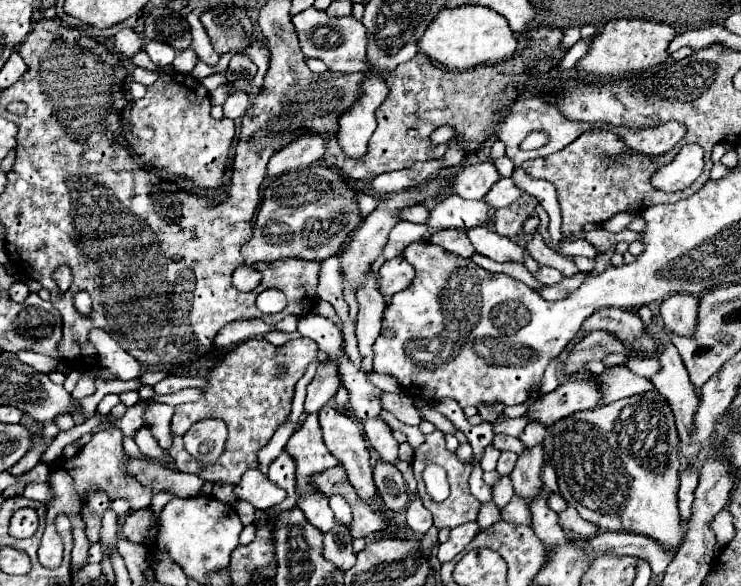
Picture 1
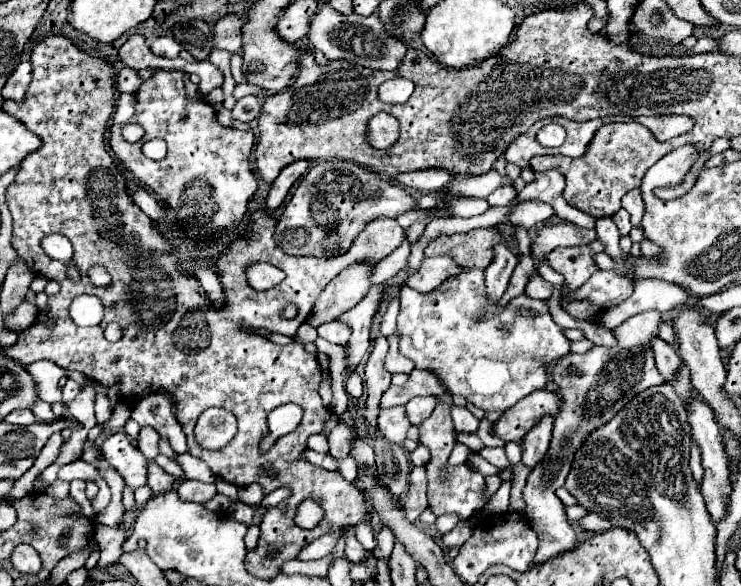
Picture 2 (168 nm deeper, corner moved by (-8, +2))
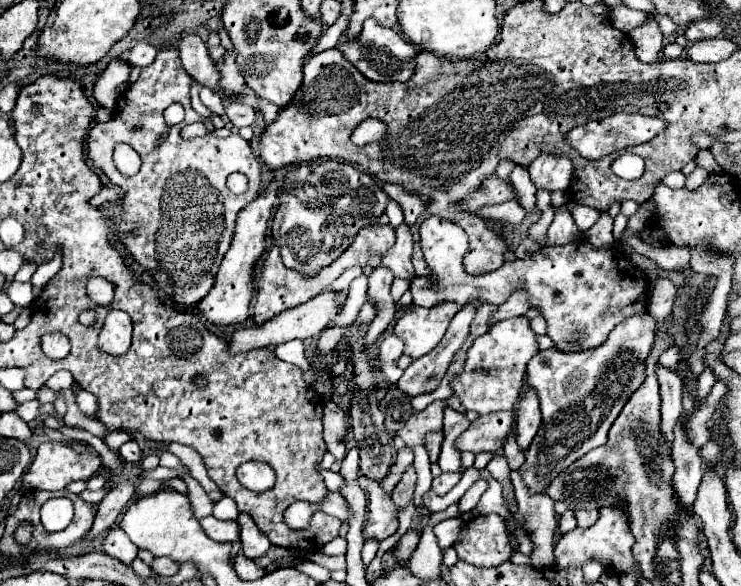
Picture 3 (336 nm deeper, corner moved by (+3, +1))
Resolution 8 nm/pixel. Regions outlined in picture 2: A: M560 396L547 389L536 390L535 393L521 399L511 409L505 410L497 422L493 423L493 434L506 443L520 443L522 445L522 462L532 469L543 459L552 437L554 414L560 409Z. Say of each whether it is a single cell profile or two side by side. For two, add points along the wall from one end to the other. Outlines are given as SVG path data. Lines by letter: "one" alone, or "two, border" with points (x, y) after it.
A: two, border (553, 417), (549, 414), (544, 414), (523, 436), (521, 443)

